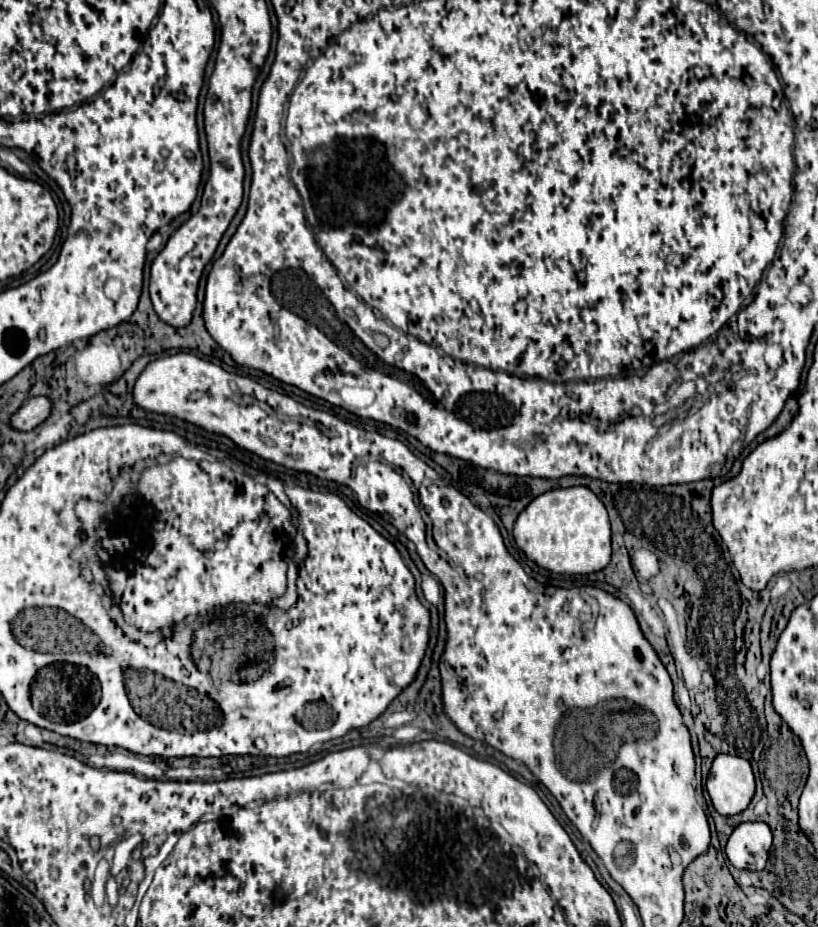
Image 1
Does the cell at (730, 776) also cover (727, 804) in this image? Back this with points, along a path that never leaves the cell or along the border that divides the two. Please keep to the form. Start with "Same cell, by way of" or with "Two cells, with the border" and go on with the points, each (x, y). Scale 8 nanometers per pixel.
Same cell, by way of (719, 790)

